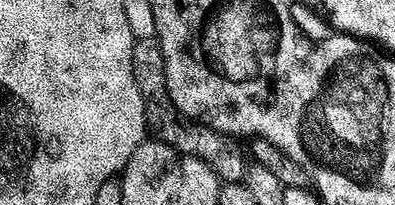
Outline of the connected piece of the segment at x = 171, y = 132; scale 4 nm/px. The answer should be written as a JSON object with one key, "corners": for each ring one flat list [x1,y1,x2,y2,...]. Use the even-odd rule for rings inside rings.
{"corners":[[139,36,132,47,132,75,140,95,144,99,144,115,149,136,153,140,162,141,178,153,188,155,192,159,200,159,200,163,208,163,208,167,212,167,219,182,241,182,246,176,248,164,243,146,241,149,238,146,241,144,235,138,226,136,225,133,203,125,200,121,191,121,175,107,166,86,166,64,162,48,157,36,149,36],[242,153,244,158,242,158]]}

